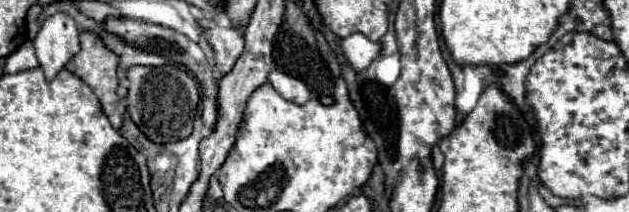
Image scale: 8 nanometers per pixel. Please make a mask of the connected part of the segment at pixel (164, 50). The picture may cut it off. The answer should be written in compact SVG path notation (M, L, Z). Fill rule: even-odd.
M109 16L105 18L103 22L103 28L111 34L115 34L117 38L121 38L125 44L133 46L133 48L139 48L139 50L145 50L145 52L155 52L155 54L161 54L165 58L169 58L171 62L177 62L177 64L183 64L187 66L193 76L199 80L201 84L201 90L203 90L203 120L209 128L215 126L217 122L217 84L213 80L213 70L211 70L211 62L207 58L207 54L201 50L201 46L193 40L189 40L185 34L181 32L175 32L171 28L165 28L165 26L157 26L157 24L149 24L149 22L143 22L143 20L135 20L135 18L125 18L125 16Z

